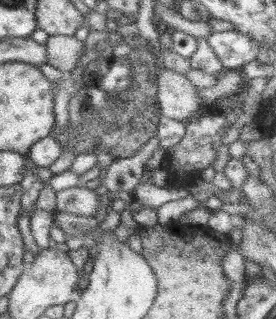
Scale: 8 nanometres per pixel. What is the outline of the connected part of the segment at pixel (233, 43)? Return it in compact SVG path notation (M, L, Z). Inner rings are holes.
M234 30L214 32L207 38L225 69L238 69L255 60L259 53L256 39Z

